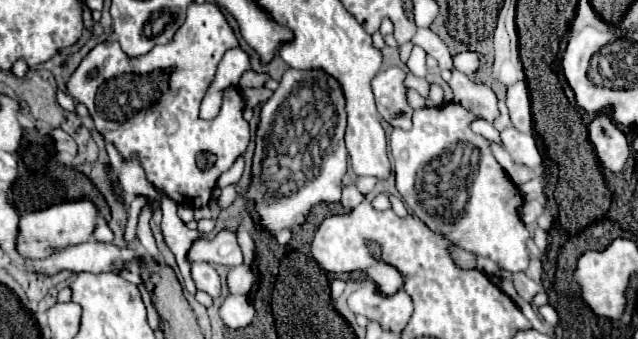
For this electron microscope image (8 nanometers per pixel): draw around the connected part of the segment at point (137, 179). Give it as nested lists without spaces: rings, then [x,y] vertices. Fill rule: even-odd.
[[[106,144],[108,156],[110,156],[110,164],[120,180],[120,186],[126,194],[144,194],[150,198],[162,198],[162,192],[158,192],[144,176],[144,170],[138,164],[138,158],[134,156],[132,160],[122,160],[122,156],[118,154],[118,150],[112,144]]]

